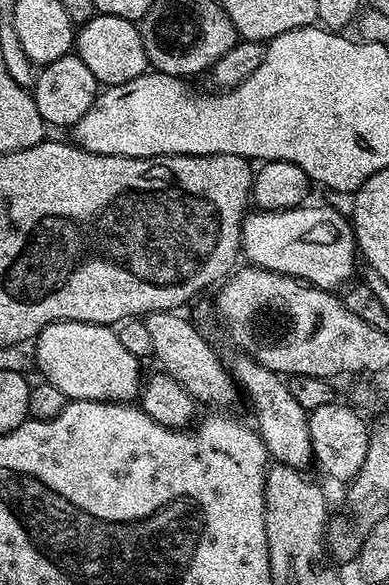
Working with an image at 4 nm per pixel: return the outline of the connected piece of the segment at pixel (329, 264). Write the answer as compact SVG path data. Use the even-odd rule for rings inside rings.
M306 207L283 208L281 212L254 210L243 216L241 255L255 268L294 276L316 288L341 289L350 282L345 280L354 276L356 245L351 221L334 208Z

